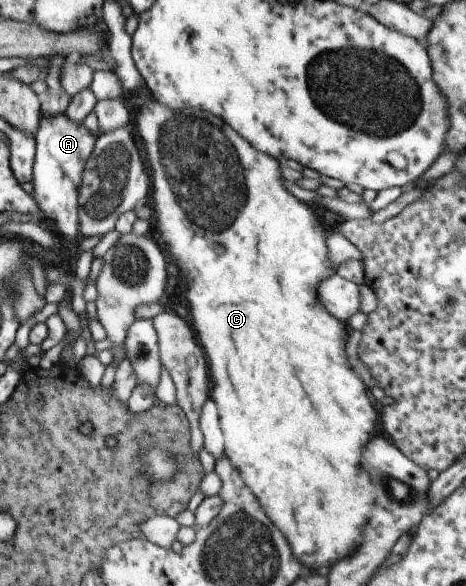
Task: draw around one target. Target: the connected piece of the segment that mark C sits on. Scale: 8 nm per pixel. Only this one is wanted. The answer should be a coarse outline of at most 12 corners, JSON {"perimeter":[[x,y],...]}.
{"perimeter":[[211,112],[137,114],[225,454],[297,562],[379,414],[329,229]]}

